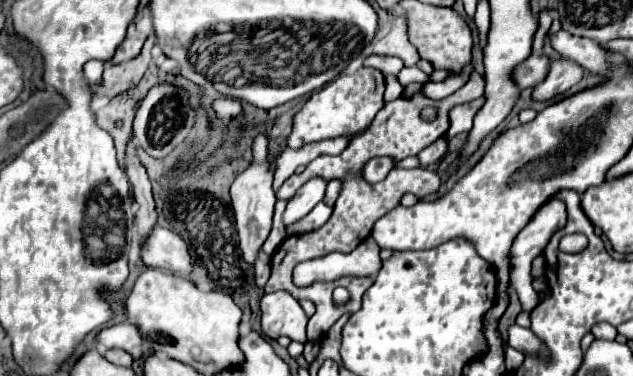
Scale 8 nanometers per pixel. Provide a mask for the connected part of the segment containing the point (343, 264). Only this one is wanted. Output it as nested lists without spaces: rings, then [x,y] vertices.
[[[368,237],[348,255],[330,253],[328,257],[298,265],[294,269],[294,283],[310,285],[312,281],[318,281],[318,279],[336,279],[336,277],[344,277],[344,275],[374,277],[380,271],[380,267],[382,267],[380,247],[372,237]]]

